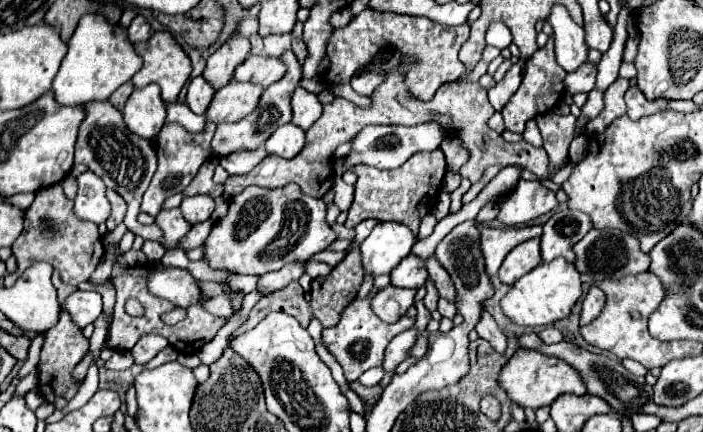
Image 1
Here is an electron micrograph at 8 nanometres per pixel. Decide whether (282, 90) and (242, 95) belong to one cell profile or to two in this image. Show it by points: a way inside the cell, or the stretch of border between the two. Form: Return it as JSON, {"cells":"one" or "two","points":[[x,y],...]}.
{"cells":"two","points":[[217,125],[238,122],[238,120],[243,120],[246,116],[249,116],[260,103],[265,89]]}

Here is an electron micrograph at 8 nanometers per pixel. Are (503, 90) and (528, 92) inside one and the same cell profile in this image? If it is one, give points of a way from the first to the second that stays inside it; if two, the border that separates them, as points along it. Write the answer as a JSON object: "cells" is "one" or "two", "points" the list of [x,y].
{"cells":"two","points":[[501,112],[502,108],[506,106],[510,98],[520,87],[523,62]]}

